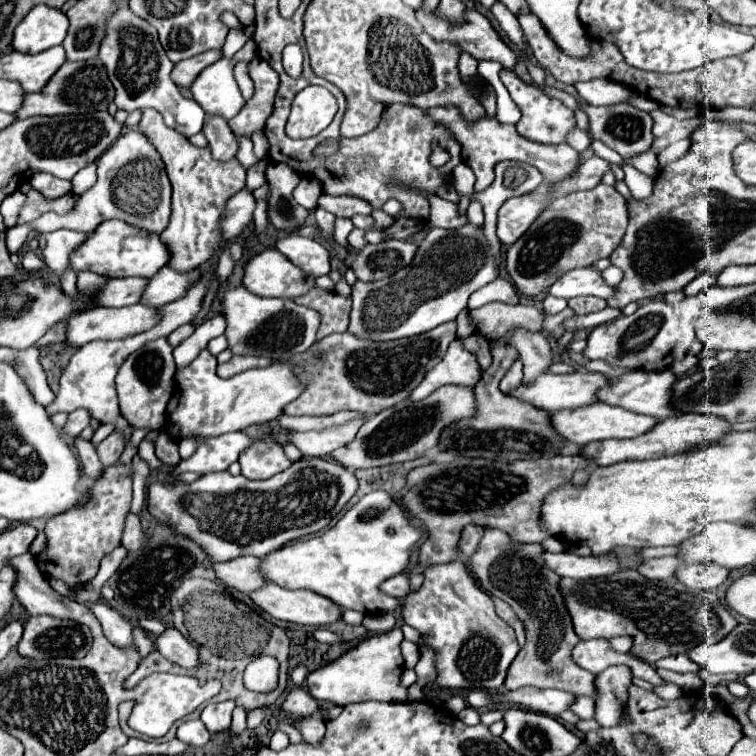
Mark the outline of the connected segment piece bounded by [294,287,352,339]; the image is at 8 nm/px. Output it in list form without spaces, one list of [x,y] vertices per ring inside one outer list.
[[[310,289],[306,295],[294,297],[294,303],[306,305],[320,313],[320,329],[318,339],[330,335],[330,333],[342,333],[348,327],[350,321],[350,297],[338,295],[336,291],[324,291],[324,289]]]

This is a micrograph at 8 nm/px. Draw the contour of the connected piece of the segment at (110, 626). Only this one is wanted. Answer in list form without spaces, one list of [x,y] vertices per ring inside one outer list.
[[[84,603],[84,605],[100,621],[102,631],[112,645],[126,647],[132,643],[132,625],[122,615],[118,615],[112,607],[108,607],[104,603]]]

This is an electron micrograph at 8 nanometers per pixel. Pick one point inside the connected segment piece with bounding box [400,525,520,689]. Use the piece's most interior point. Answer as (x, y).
(474, 648)

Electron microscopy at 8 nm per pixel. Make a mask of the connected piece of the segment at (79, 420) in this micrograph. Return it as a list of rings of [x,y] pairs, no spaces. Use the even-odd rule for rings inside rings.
[[[78,409],[78,411],[74,411],[74,413],[68,415],[66,425],[60,427],[60,433],[62,433],[62,435],[70,435],[70,437],[78,437],[78,435],[82,433],[82,429],[84,429],[86,425],[90,425],[90,421],[92,421],[90,413],[84,411],[84,409]]]

